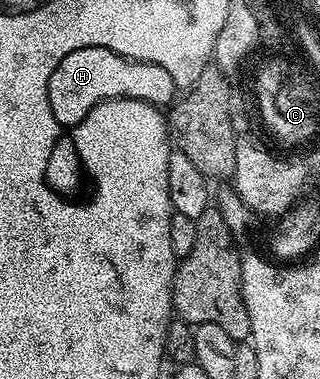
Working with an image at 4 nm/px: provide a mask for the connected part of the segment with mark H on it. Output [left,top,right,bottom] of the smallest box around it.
[49,47,173,127]

